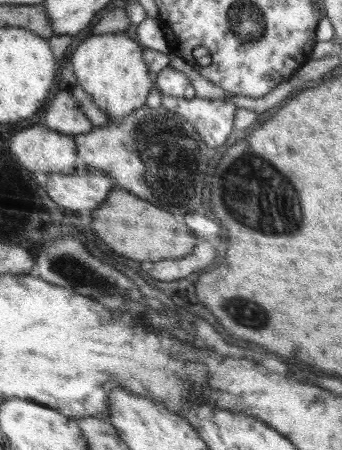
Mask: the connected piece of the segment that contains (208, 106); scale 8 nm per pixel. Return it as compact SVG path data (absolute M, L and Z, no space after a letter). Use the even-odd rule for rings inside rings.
M163 96L161 105L191 122L209 147L219 147L233 133L238 107L233 100L229 100L229 96L224 100Z

